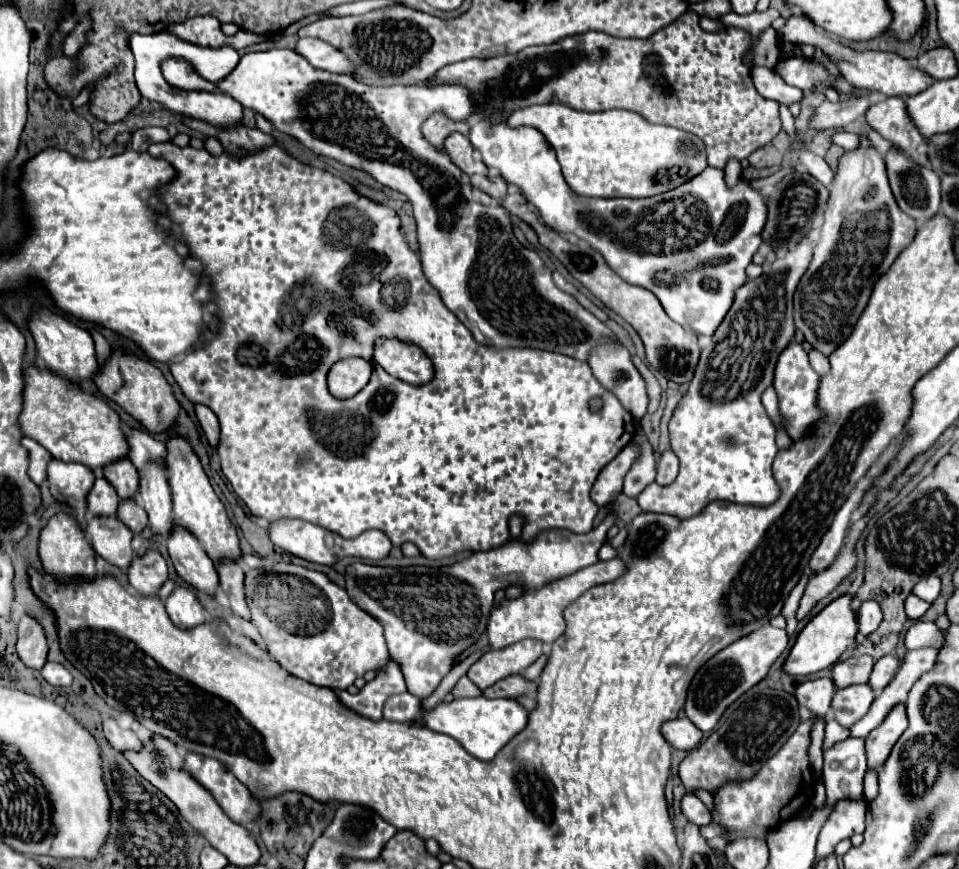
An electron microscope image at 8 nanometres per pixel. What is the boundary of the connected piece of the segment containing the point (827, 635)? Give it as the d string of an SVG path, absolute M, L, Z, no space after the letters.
M847 594L839 596L827 608L823 608L815 618L811 618L809 624L801 630L785 662L785 672L793 676L795 674L807 676L807 674L815 674L823 668L833 666L839 660L839 656L847 650L847 646L855 644L857 632L859 632L859 626L857 626L857 608L853 606L853 596L847 596Z

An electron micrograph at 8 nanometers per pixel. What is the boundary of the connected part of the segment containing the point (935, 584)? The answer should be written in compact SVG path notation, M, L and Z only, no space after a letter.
M929 576L915 584L913 594L917 594L919 598L923 598L927 602L933 602L939 596L939 590L941 590L941 580L937 576Z

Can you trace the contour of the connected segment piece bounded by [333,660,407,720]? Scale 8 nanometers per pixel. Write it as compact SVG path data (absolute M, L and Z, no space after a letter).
M391 660L383 670L379 670L377 678L373 682L367 682L359 694L350 694L346 690L333 690L341 702L355 710L361 716L367 716L371 720L383 718L383 704L389 696L407 691L403 674Z

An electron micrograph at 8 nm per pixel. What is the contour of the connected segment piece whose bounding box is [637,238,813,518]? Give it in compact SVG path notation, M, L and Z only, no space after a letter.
M803 238L795 248L791 248L783 260L777 258L771 268L767 268L763 272L763 276L755 278L755 280L749 280L745 286L741 286L735 294L735 304L731 306L731 310L727 312L725 320L721 322L721 326L715 330L713 334L713 342L701 350L701 358L699 358L699 364L697 364L697 370L695 370L695 376L689 384L689 390L687 394L681 398L681 402L677 404L675 412L673 412L673 418L669 422L669 434L671 434L671 448L673 452L677 454L679 462L681 462L681 468L679 468L679 476L677 480L671 484L671 486L659 486L657 482L649 484L637 498L639 506L645 510L645 512L661 512L661 514L671 514L671 516L677 516L677 518L691 518L691 516L697 516L699 512L703 512L703 508L715 500L727 500L727 502L737 502L737 504L753 504L753 506L769 506L773 504L777 498L779 498L779 486L773 478L773 472L771 472L771 464L779 452L777 444L775 444L775 426L773 422L769 420L763 404L761 404L761 394L765 388L769 388L773 384L773 370L775 370L775 364L777 364L777 358L779 358L779 352L783 352L783 348L787 348L787 344L791 342L793 334L795 334L795 326L793 326L793 294L795 294L795 288L803 276L803 272L807 270L809 262L811 262L811 256L813 256L813 250L811 250L811 244L809 244L809 238Z

